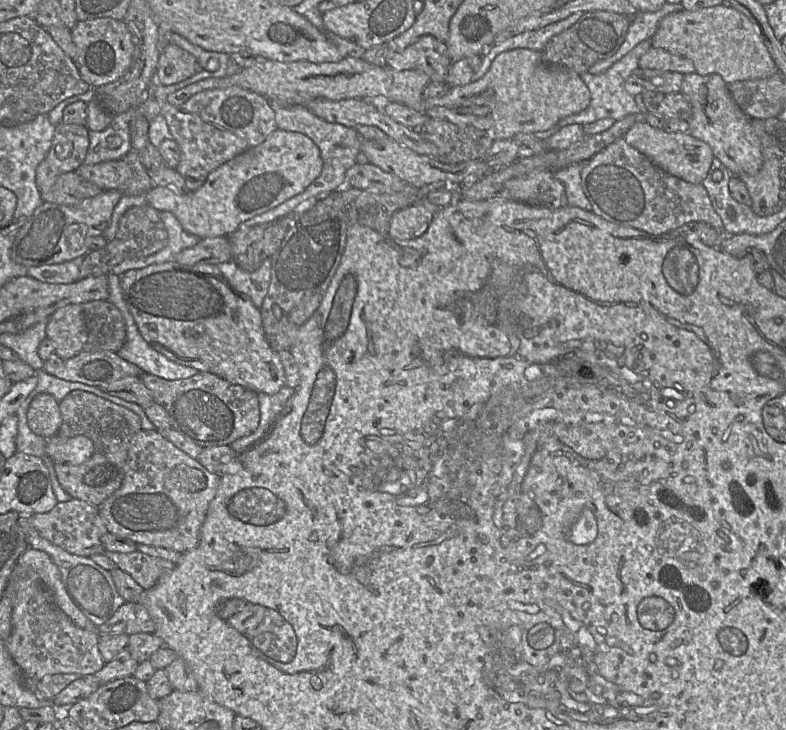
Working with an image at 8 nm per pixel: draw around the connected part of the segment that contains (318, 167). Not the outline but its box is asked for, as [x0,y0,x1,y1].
[146,129,322,239]

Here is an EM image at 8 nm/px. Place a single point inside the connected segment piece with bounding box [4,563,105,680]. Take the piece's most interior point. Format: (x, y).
(44, 641)

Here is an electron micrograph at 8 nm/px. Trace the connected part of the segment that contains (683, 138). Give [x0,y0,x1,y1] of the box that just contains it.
[623,119,714,184]

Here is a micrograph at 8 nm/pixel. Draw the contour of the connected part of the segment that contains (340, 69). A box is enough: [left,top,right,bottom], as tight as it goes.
[167,55,430,108]

